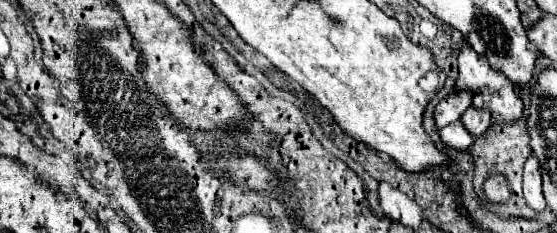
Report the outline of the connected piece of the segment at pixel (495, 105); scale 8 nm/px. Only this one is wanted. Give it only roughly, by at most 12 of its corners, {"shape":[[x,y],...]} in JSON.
{"shape":[[470,46],[458,56],[456,92],[492,126],[516,122],[522,98],[510,80]]}

